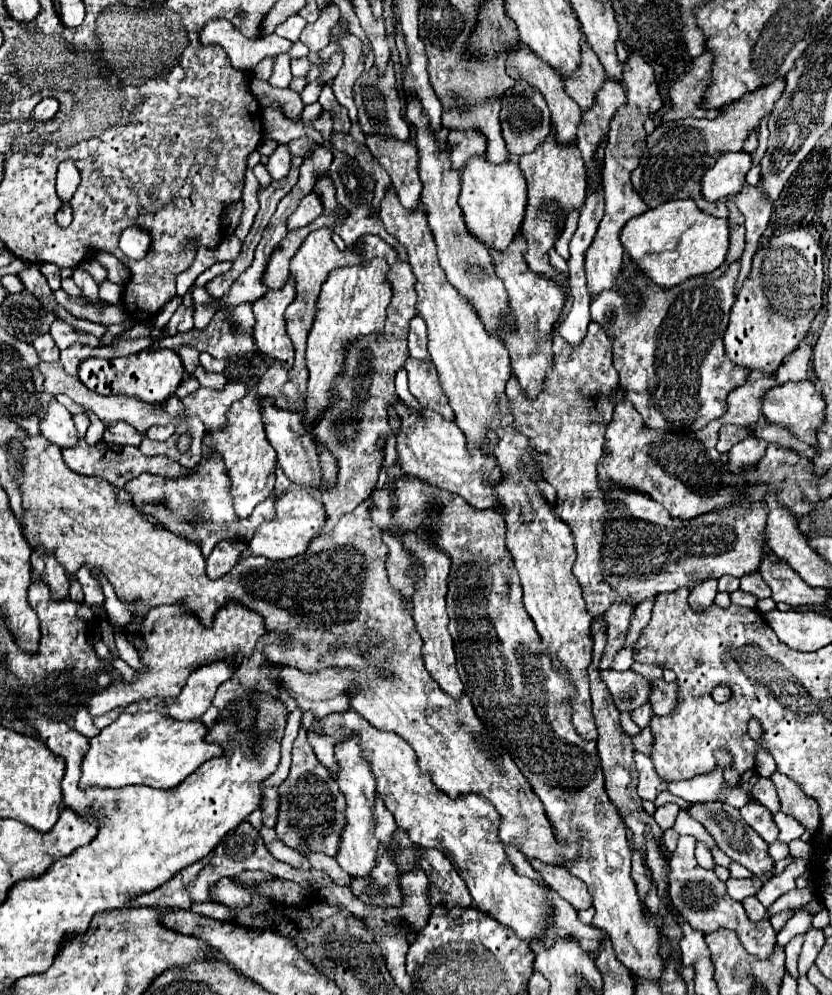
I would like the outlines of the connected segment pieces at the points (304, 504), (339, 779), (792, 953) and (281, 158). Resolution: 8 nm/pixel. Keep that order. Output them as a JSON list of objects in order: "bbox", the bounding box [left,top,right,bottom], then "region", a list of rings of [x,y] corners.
[{"bbox":[244,486,324,560],"region":[[[296,486],[296,496],[290,494],[288,498],[282,496],[282,506],[286,508],[284,514],[276,514],[274,520],[258,526],[258,530],[254,532],[252,540],[248,542],[244,556],[266,556],[270,560],[284,560],[284,558],[292,558],[296,554],[302,554],[306,550],[306,546],[310,544],[310,540],[320,532],[320,528],[324,526],[324,506],[320,502],[320,498],[316,500],[316,496],[310,490],[298,488]]]},{"bbox":[330,736,378,876],"region":[[[350,736],[344,742],[338,742],[334,746],[334,756],[338,762],[338,770],[330,776],[340,786],[340,792],[346,798],[346,824],[340,832],[340,848],[336,854],[338,864],[342,870],[346,870],[350,876],[366,876],[376,866],[376,848],[378,840],[374,838],[374,820],[372,820],[372,806],[374,806],[374,790],[376,790],[376,778],[370,770],[370,762],[362,754],[362,748],[358,744],[358,736]]]},{"bbox":[784,934,804,978],"region":[[[796,934],[796,936],[786,944],[786,948],[784,948],[784,952],[786,952],[786,968],[790,970],[790,974],[794,974],[794,978],[798,978],[796,964],[798,964],[798,954],[800,954],[802,942],[804,942],[804,934]]]},{"bbox":[266,144,292,180],"region":[[[280,144],[276,151],[269,156],[266,168],[273,180],[280,180],[288,174],[291,168],[292,154],[287,150],[287,144]]]}]

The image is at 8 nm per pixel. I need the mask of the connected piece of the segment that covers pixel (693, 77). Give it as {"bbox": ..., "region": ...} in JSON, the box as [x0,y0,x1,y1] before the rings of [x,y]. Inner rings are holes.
{"bbox":[662,50,720,120],"region":[[[706,50],[702,56],[694,58],[690,72],[686,72],[670,88],[672,110],[662,114],[662,120],[680,120],[680,118],[716,118],[720,110],[706,110],[704,94],[712,84],[712,62],[714,54]]]}

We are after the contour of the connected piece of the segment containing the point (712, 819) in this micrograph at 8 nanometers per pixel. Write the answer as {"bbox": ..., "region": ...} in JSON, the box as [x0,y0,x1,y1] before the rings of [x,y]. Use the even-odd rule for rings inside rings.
{"bbox":[686,802,774,876],"region":[[[696,802],[696,804],[690,804],[686,812],[694,820],[698,820],[712,834],[712,838],[716,840],[718,847],[712,850],[716,865],[728,868],[732,860],[734,860],[734,862],[740,862],[742,866],[746,866],[750,872],[754,872],[754,876],[760,876],[760,874],[772,870],[774,862],[770,860],[770,856],[766,852],[766,842],[754,830],[750,830],[750,826],[746,826],[746,822],[742,822],[738,808],[726,806],[722,802]]]}

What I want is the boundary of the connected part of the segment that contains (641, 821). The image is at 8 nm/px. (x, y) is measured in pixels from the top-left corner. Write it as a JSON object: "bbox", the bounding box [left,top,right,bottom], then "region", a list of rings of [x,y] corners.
{"bbox":[588,618,662,850],"region":[[[600,618],[592,620],[590,638],[594,642],[594,652],[592,652],[592,664],[588,666],[588,678],[590,678],[590,694],[592,694],[592,712],[594,712],[594,720],[596,720],[596,726],[598,726],[598,740],[596,740],[596,744],[598,744],[598,756],[602,760],[602,770],[604,770],[604,778],[606,778],[606,792],[608,792],[610,800],[614,802],[614,806],[618,808],[624,824],[634,832],[636,848],[644,850],[644,828],[652,826],[652,834],[654,834],[656,840],[662,840],[662,828],[658,828],[654,818],[644,812],[642,800],[636,794],[636,782],[638,782],[638,770],[636,770],[636,764],[634,764],[634,752],[636,750],[634,750],[632,738],[622,730],[620,720],[618,720],[620,718],[620,710],[616,708],[612,696],[608,694],[606,684],[600,678],[598,664],[600,664],[606,640],[608,640],[606,624]]]}

